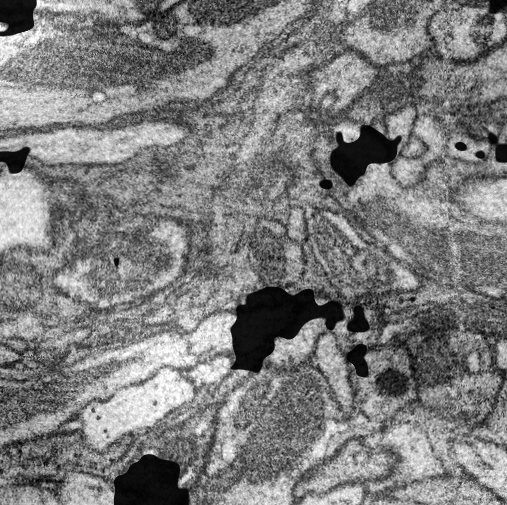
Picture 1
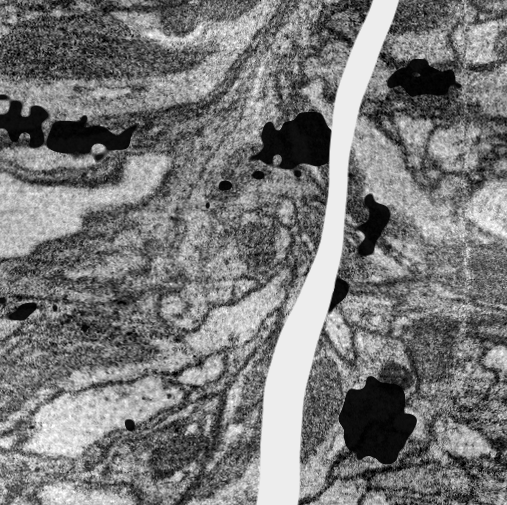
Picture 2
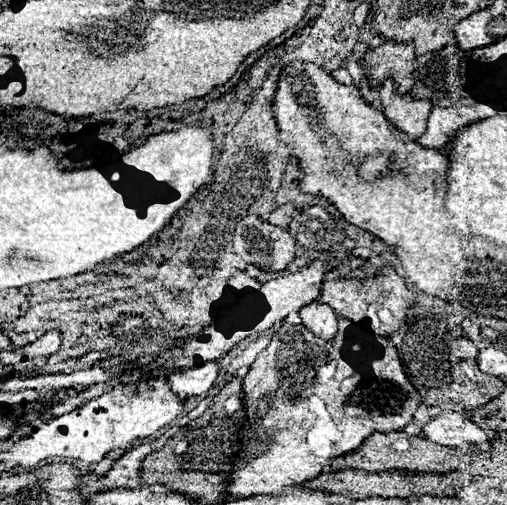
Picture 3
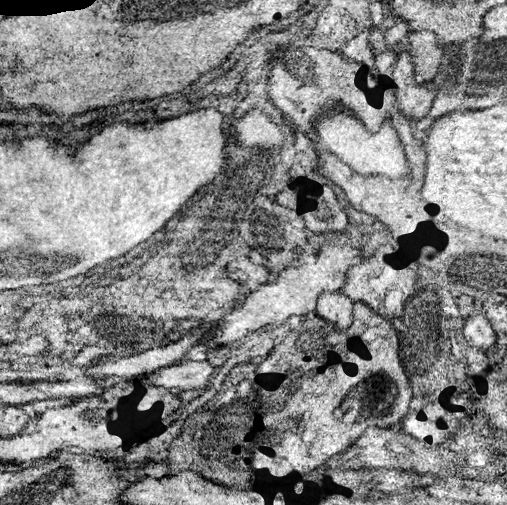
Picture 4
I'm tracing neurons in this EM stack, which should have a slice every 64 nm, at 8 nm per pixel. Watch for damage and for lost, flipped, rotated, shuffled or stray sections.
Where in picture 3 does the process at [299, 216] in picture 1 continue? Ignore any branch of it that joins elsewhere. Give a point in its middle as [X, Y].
[282, 217]

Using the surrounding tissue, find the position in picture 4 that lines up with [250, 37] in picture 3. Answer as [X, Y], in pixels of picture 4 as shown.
[247, 28]

